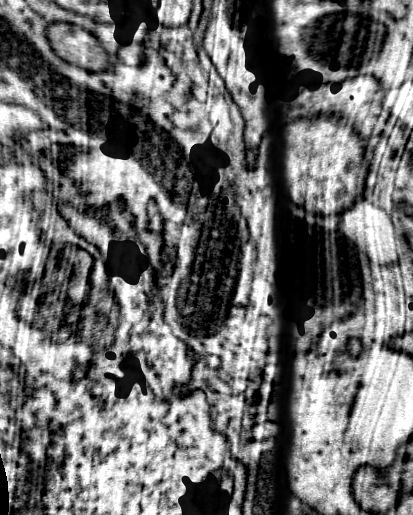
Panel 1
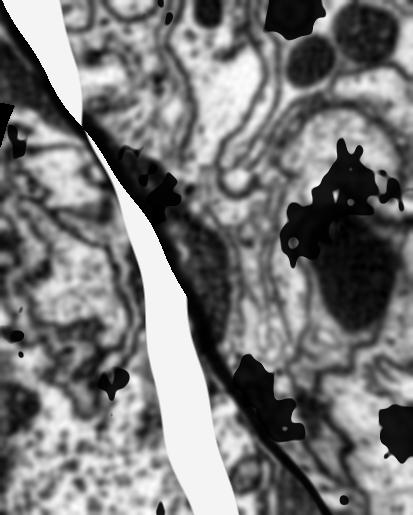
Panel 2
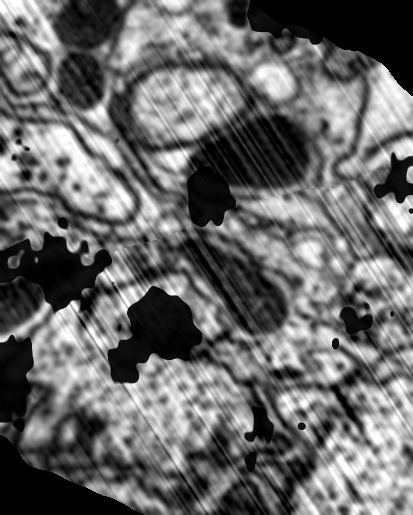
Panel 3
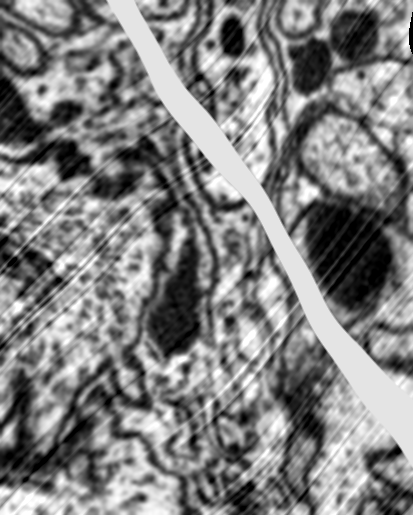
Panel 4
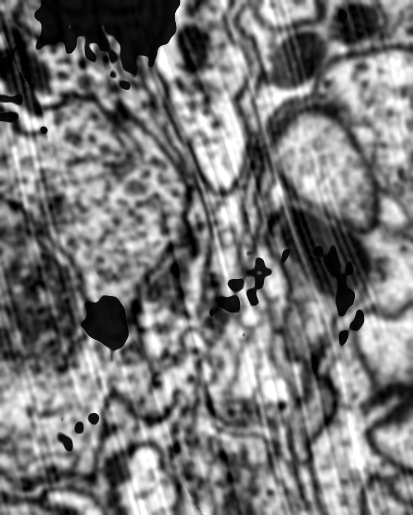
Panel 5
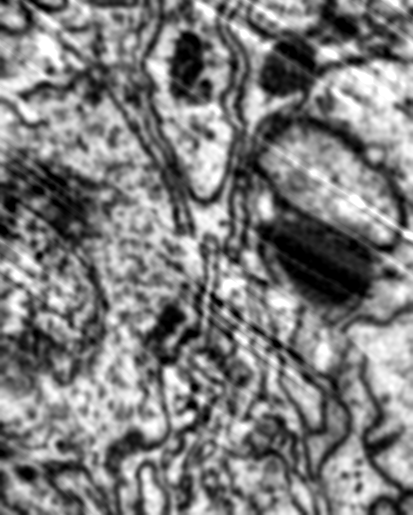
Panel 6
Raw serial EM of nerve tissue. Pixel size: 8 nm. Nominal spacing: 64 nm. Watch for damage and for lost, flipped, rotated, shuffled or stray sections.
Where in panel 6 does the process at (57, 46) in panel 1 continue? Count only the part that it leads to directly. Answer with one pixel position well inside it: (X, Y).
(4, 8)

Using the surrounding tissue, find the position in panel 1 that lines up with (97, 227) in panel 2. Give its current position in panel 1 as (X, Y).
(95, 227)

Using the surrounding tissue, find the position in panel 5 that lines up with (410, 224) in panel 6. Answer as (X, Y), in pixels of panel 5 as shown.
(386, 205)

